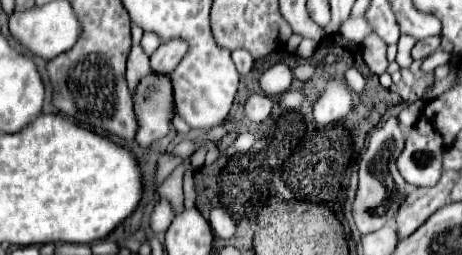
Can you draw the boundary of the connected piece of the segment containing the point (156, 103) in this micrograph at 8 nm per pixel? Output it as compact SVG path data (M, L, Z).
M149 72L137 86L137 92L133 96L135 114L139 120L139 132L137 132L137 144L143 148L151 146L153 140L159 140L167 136L169 124L171 124L171 112L173 112L173 94L171 94L171 82L167 76Z

